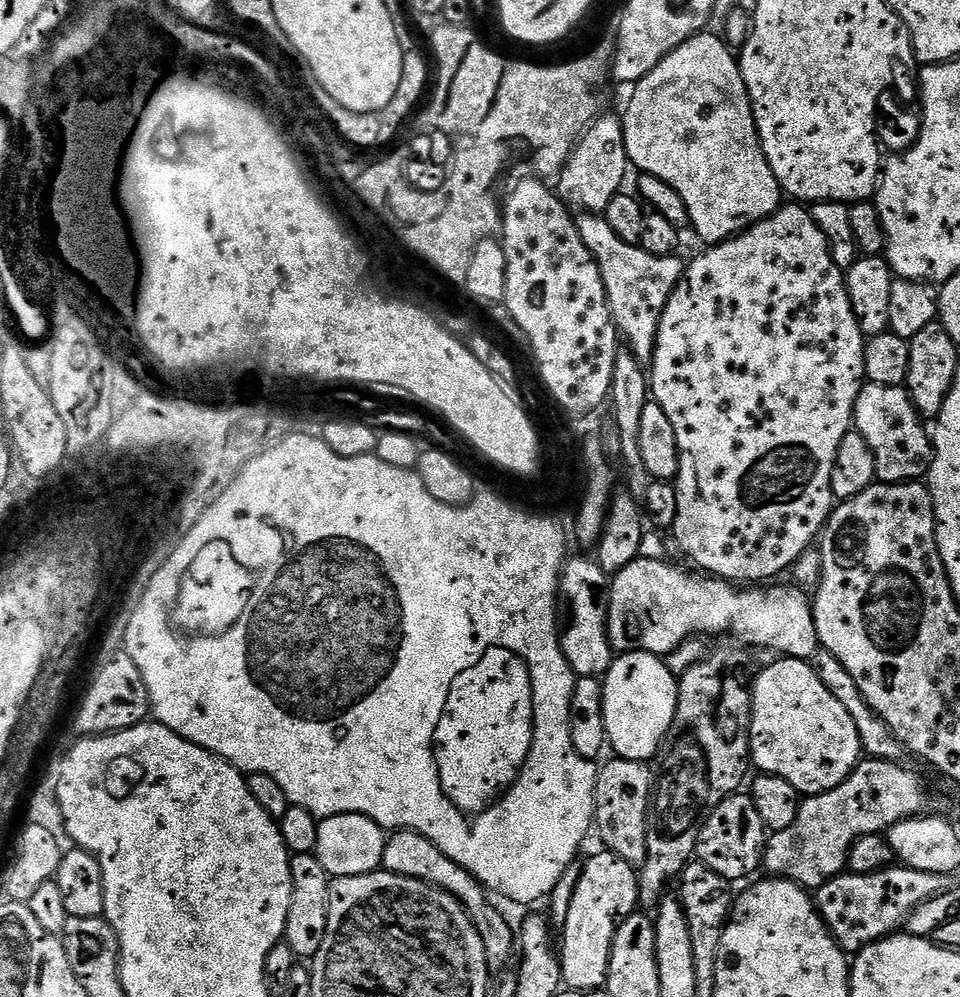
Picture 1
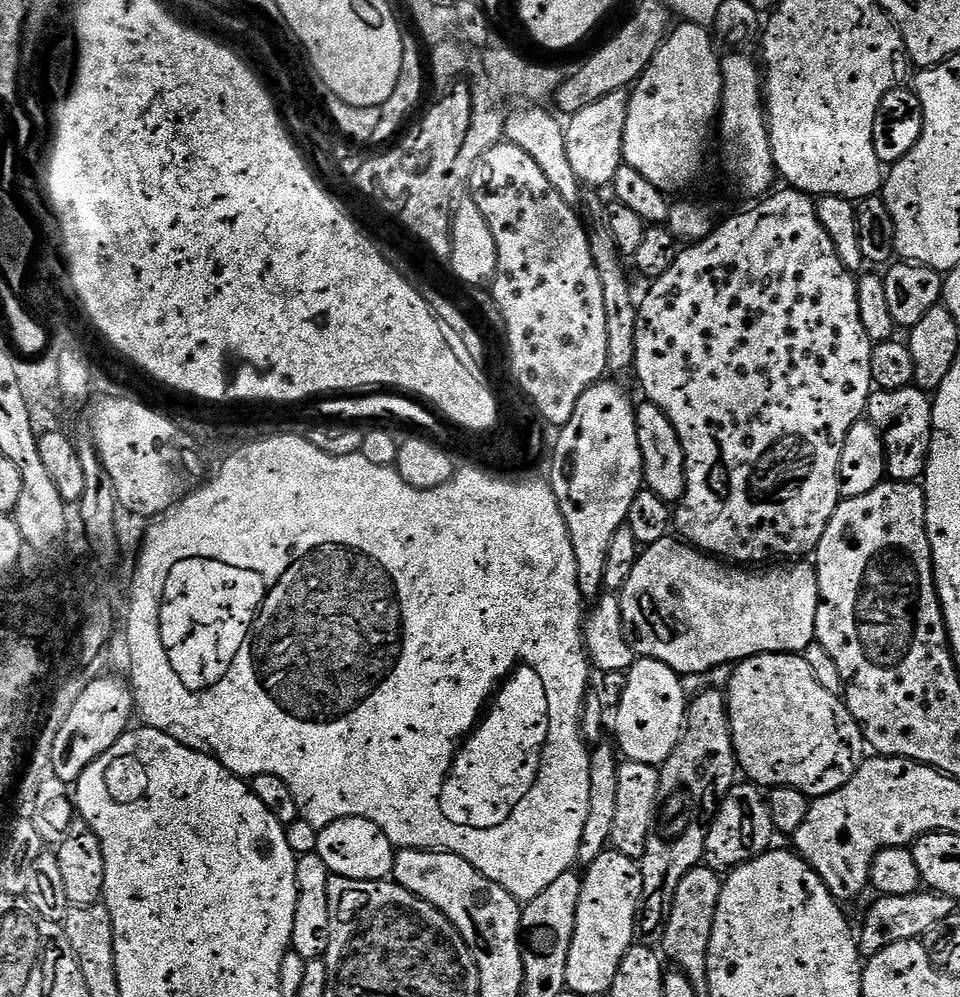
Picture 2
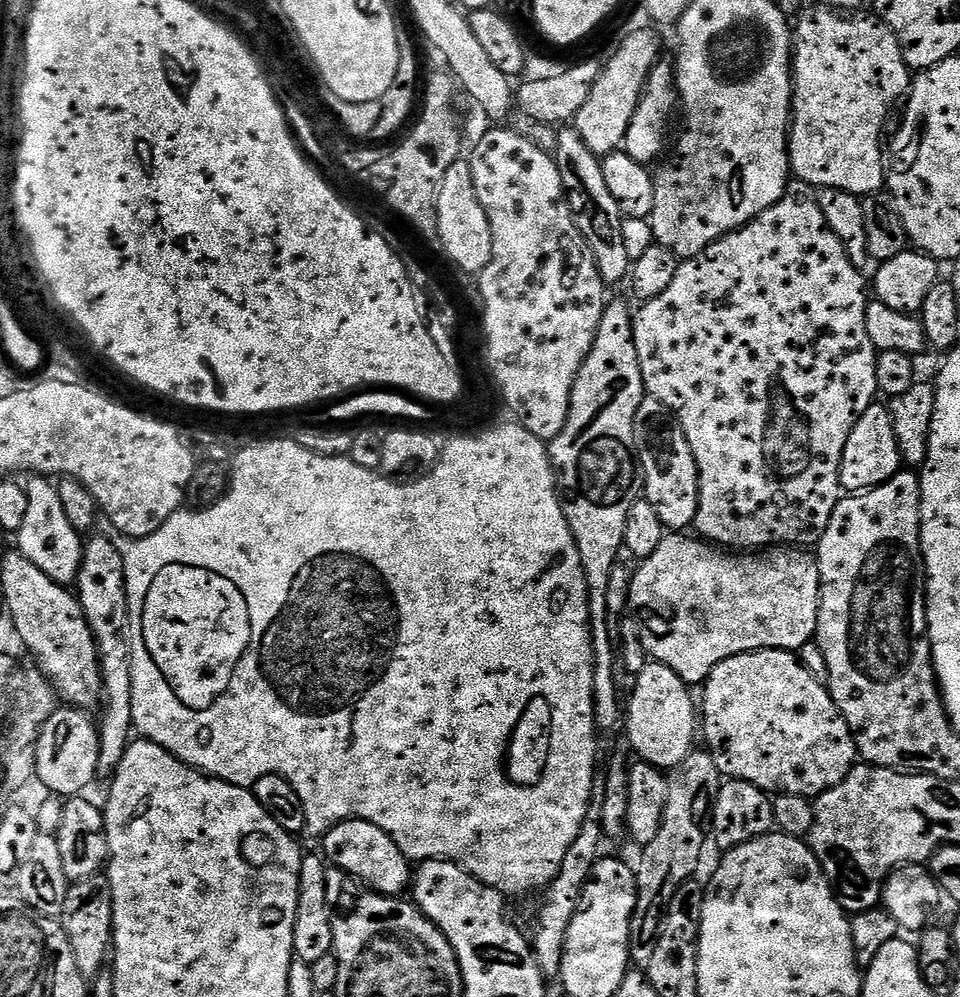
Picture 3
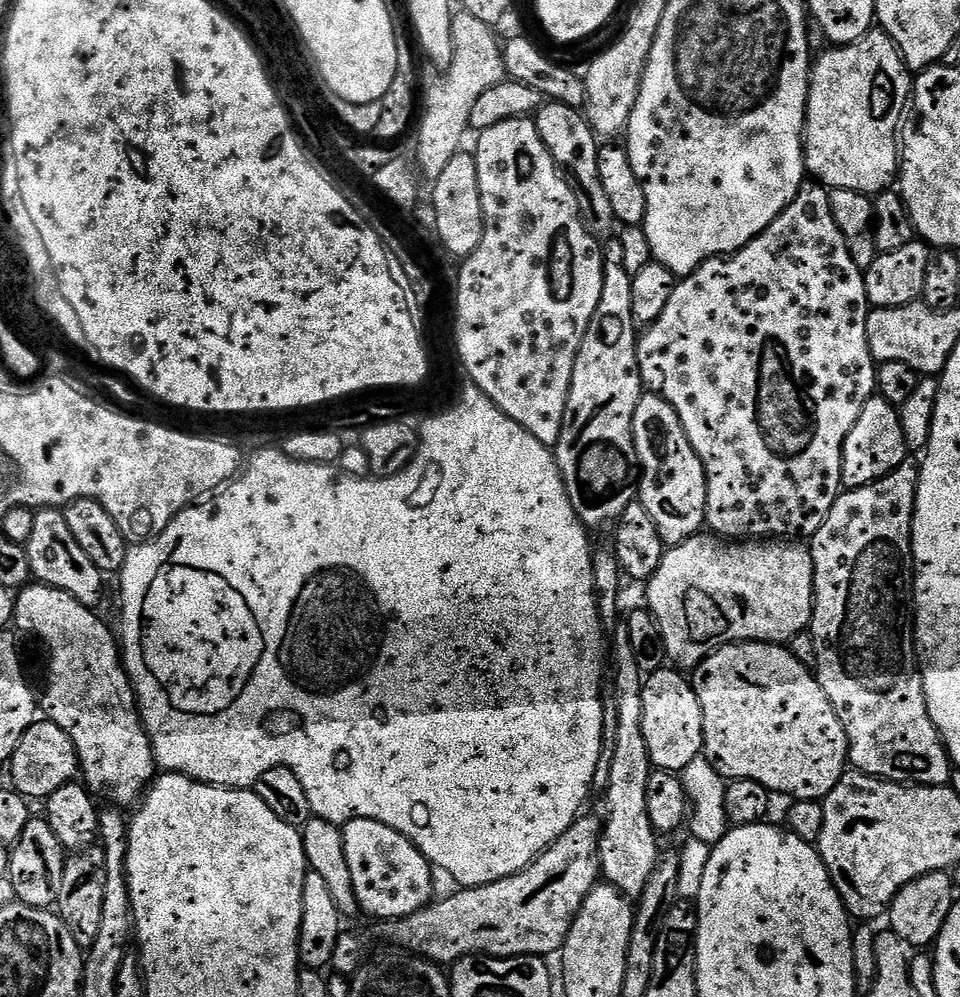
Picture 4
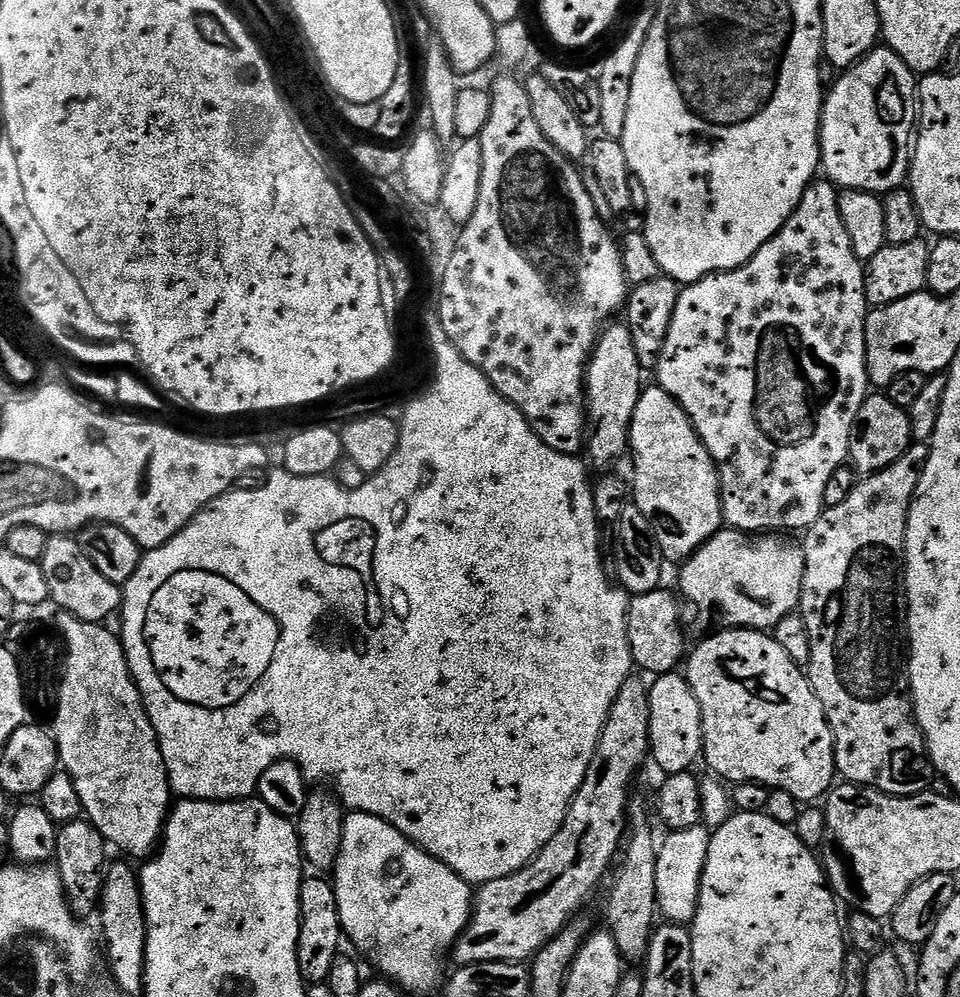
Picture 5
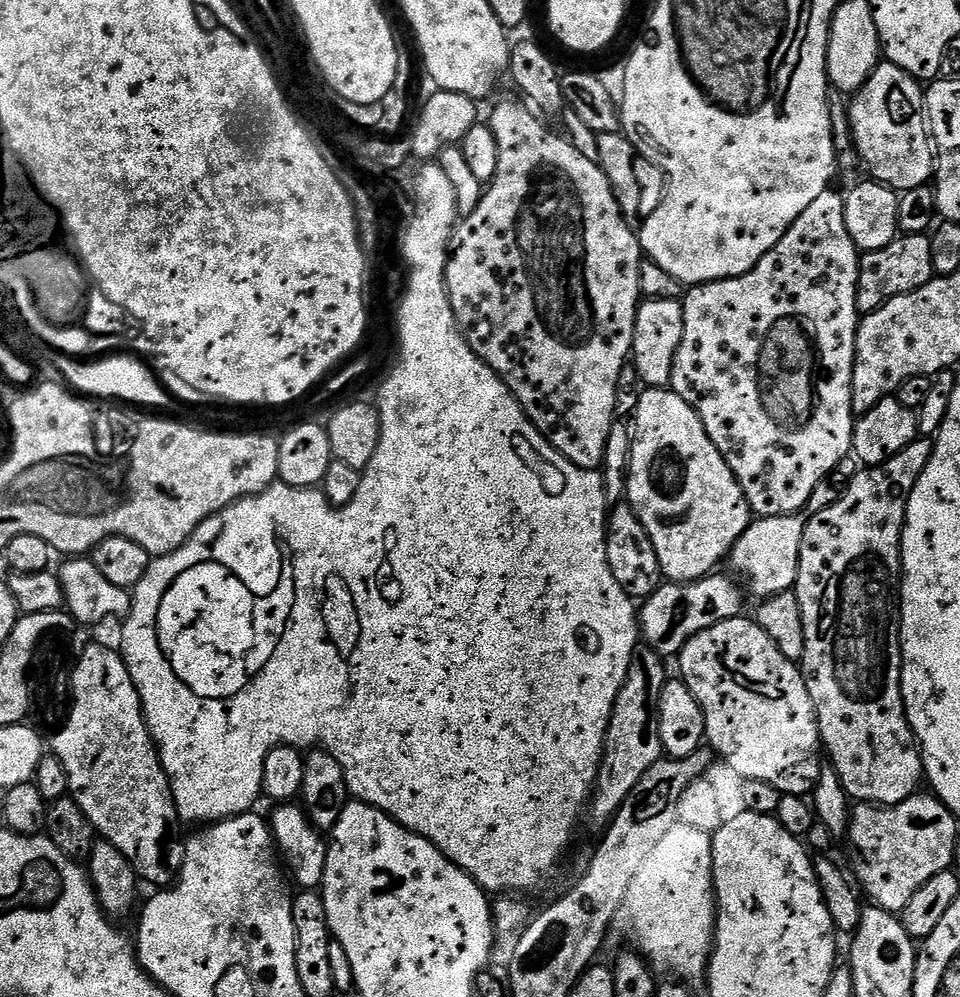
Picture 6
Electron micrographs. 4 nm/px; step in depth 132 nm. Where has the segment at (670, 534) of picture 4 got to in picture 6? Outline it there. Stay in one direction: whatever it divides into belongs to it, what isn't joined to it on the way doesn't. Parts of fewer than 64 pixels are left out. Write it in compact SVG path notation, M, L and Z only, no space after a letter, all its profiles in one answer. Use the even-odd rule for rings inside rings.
M648 388L641 391L640 401L634 415L634 439L629 458L627 503L638 514L654 550L658 554L660 571L669 581L687 582L701 580L715 573L720 559L732 551L734 542L742 538L754 519L752 507L746 502L742 486L734 478L726 458L710 442L706 426L698 414L677 392L668 388Z

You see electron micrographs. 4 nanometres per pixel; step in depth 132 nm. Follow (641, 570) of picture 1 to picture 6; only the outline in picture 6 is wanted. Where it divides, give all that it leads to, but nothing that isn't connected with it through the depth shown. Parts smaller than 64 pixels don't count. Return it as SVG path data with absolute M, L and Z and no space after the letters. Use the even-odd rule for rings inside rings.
M800 514L762 516L753 519L742 534L742 538L738 538L738 542L734 542L730 553L733 568L731 571L739 577L743 587L749 593L752 591L756 598L767 598L795 589L805 523L805 517Z

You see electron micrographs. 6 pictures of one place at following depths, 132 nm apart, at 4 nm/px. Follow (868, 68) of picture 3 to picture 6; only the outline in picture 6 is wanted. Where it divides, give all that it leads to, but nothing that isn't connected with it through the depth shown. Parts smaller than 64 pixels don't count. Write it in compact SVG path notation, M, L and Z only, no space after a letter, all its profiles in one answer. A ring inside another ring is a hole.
M881 62L859 92L851 97L848 114L859 163L868 167L867 175L876 183L903 194L933 179L934 144L926 123L926 92L921 81L898 66Z

